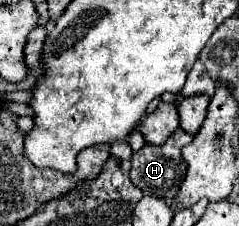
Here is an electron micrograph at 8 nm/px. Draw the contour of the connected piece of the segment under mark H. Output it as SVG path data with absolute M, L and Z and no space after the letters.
M179 127L163 145L143 145L131 157L131 181L145 195L159 197L159 199L173 199L185 179L185 173L187 173L187 163L181 155L181 147L187 145L189 141L191 141L191 133L187 133Z

